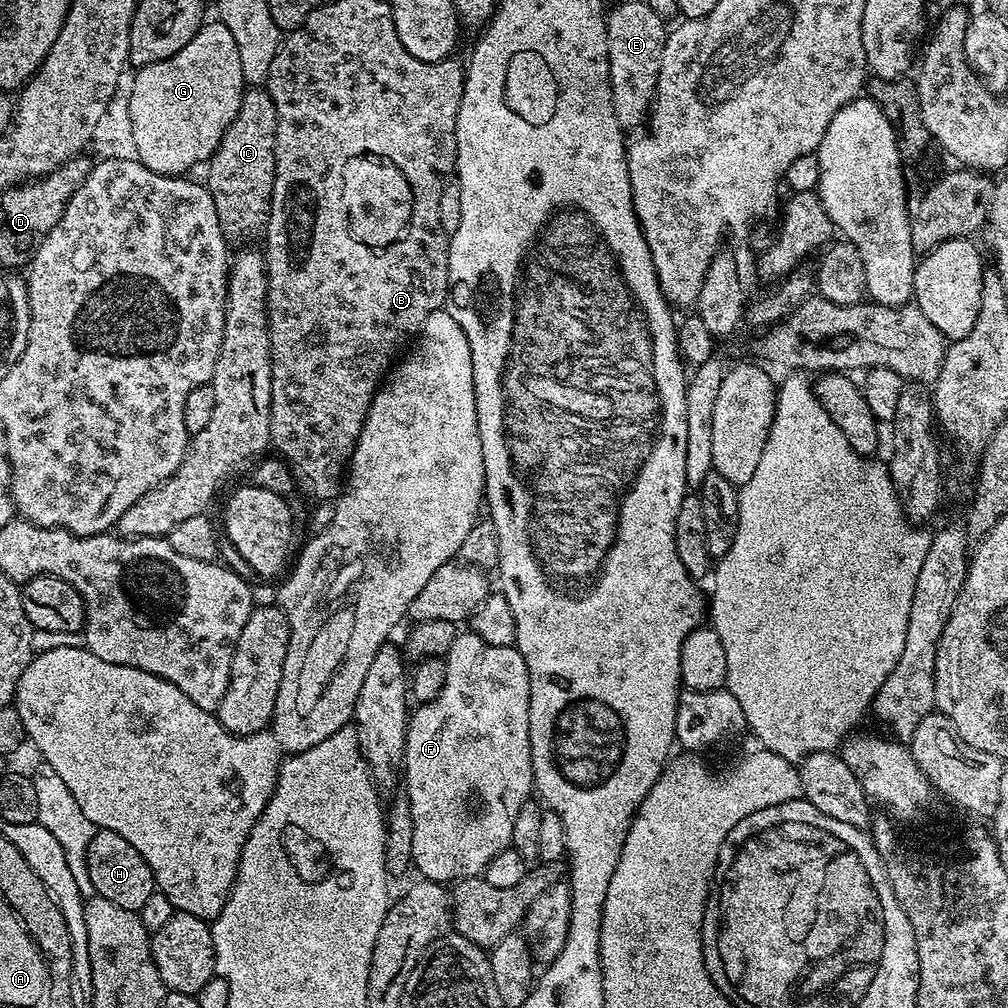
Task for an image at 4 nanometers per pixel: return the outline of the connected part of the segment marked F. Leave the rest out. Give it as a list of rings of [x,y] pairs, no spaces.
[[[471,630],[461,631],[457,635],[454,646],[450,646],[446,657],[446,682],[442,686],[442,694],[438,694],[438,698],[430,702],[419,705],[408,717],[402,787],[409,792],[410,814],[414,818],[412,863],[415,871],[420,871],[419,875],[423,879],[447,885],[449,882],[480,876],[484,867],[490,862],[490,858],[494,858],[494,854],[511,845],[515,816],[534,792],[530,758],[530,674],[522,654],[515,646],[490,646],[490,642],[484,642]]]

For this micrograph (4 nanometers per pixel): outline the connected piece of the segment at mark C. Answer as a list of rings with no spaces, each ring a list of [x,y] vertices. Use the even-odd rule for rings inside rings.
[[[252,86],[247,89],[240,103],[238,114],[230,126],[226,126],[226,134],[222,134],[222,142],[214,150],[211,160],[207,161],[208,180],[206,187],[210,198],[214,198],[214,210],[218,210],[218,226],[222,226],[222,234],[229,245],[248,246],[251,240],[265,235],[270,214],[270,202],[274,190],[274,146],[276,145],[276,111],[267,87]]]

